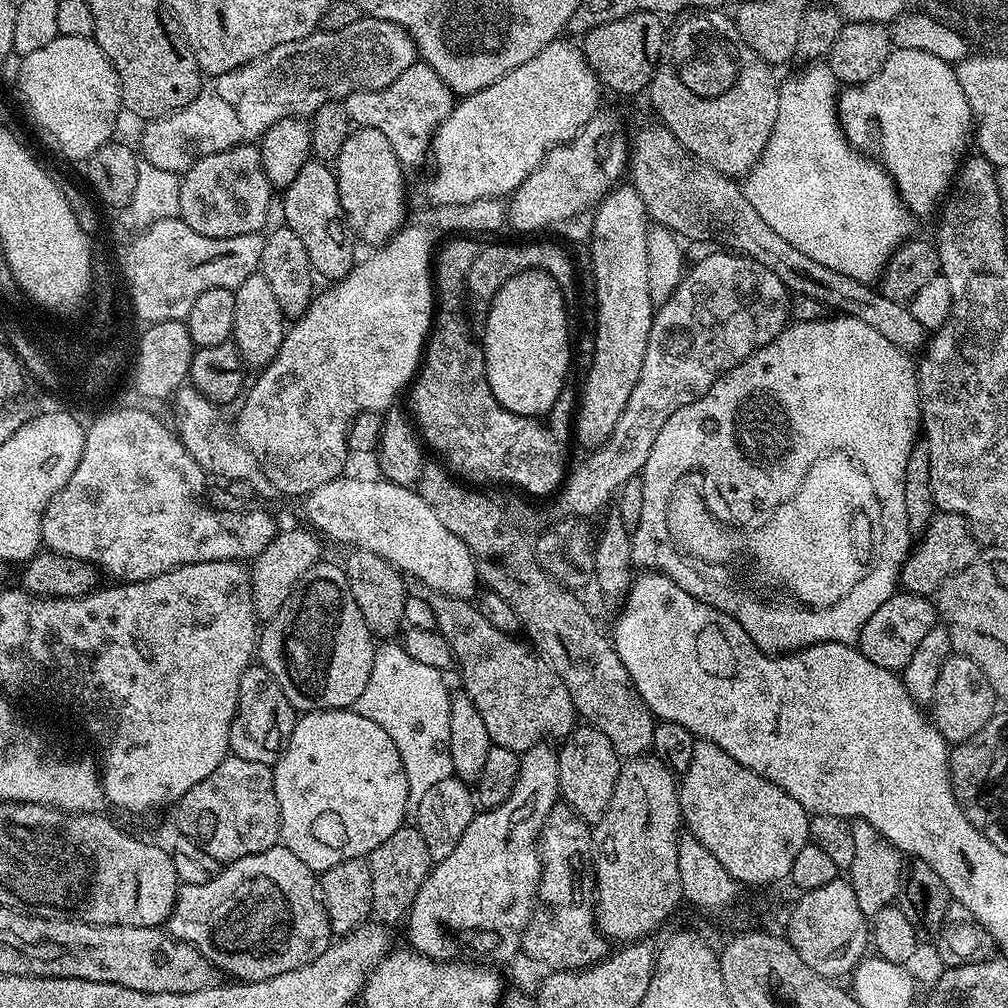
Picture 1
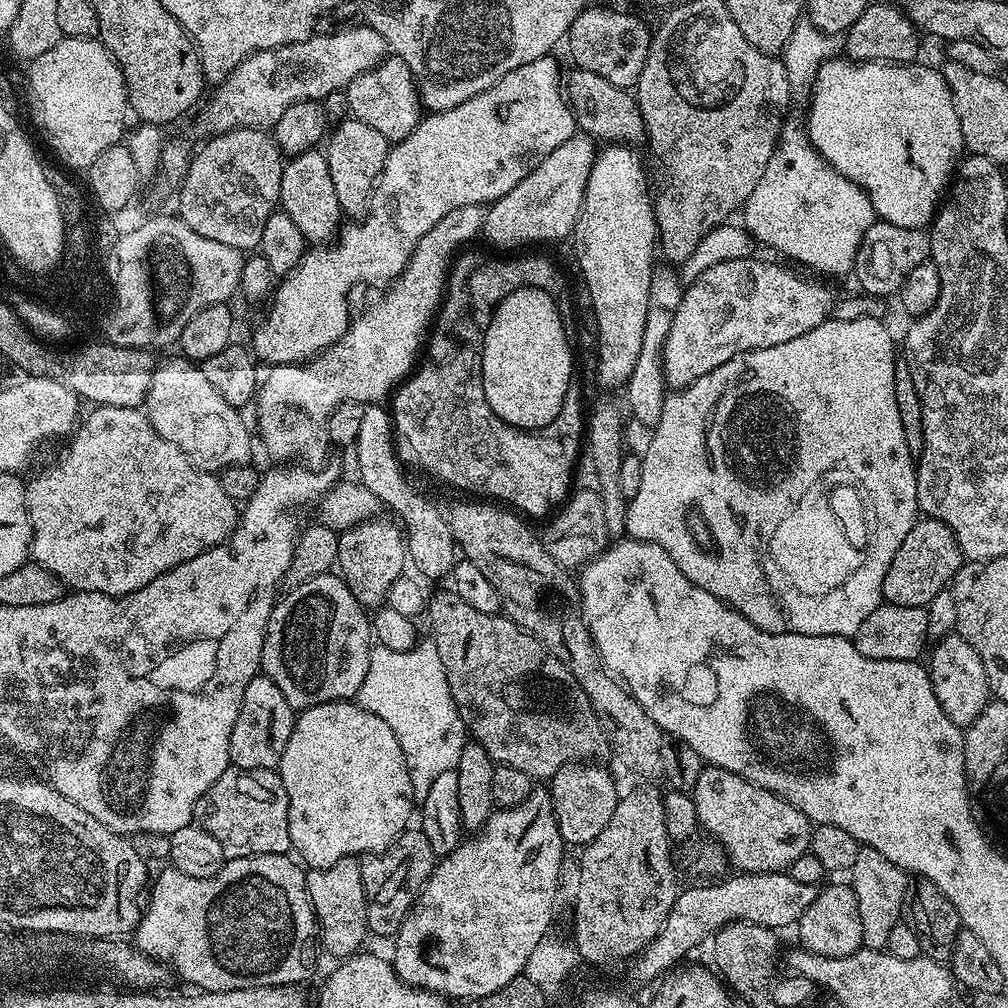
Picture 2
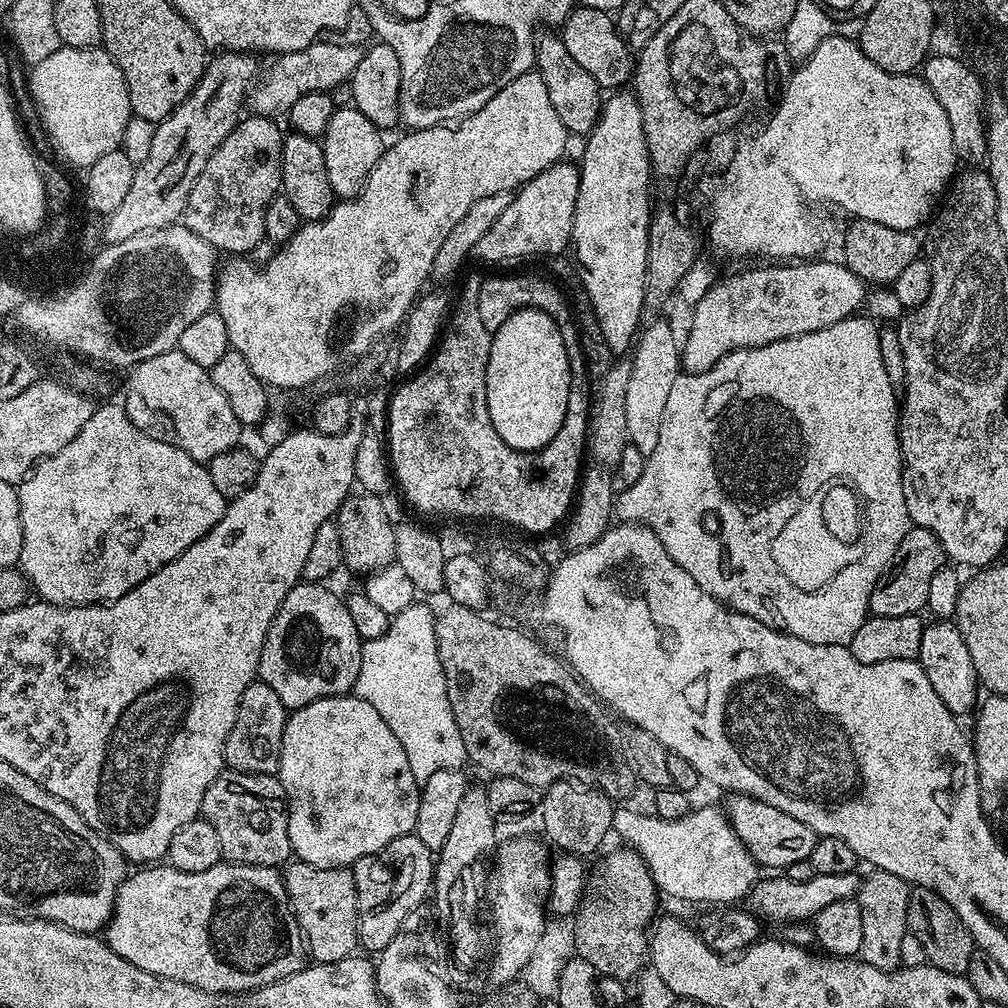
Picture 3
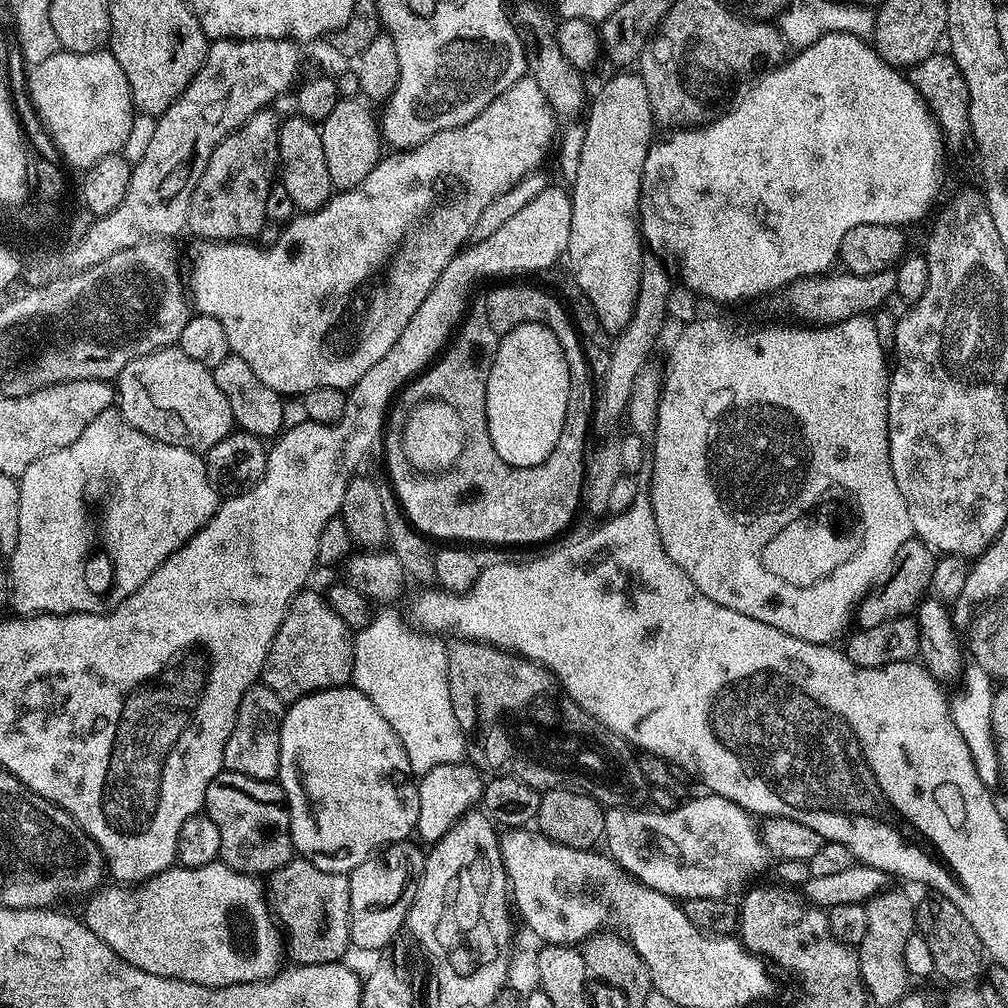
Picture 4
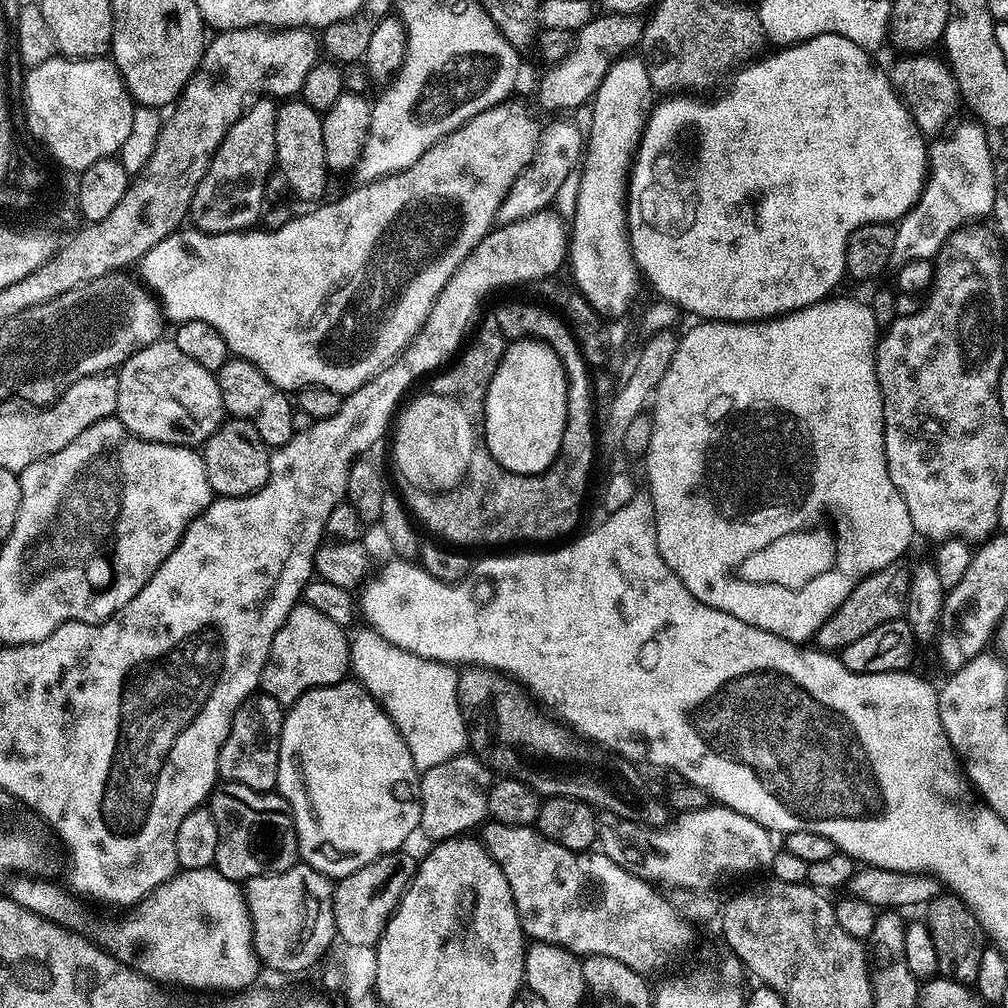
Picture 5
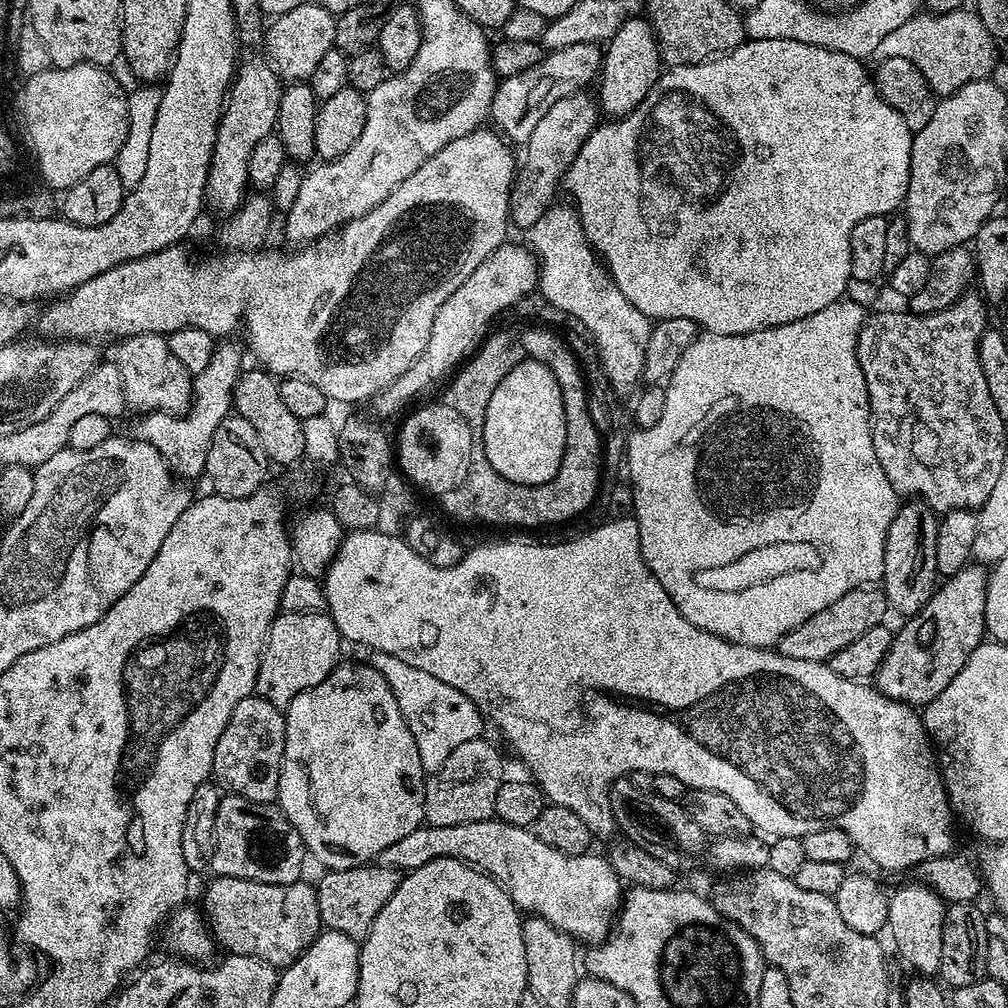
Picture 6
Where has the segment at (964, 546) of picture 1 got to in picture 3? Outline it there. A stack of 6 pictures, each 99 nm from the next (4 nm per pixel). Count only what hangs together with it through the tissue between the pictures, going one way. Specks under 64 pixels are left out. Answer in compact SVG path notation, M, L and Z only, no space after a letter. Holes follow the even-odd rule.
M909 528L891 564L868 596L869 613L873 616L914 616L923 613L928 607L930 582L945 564L944 547L934 533L929 528Z

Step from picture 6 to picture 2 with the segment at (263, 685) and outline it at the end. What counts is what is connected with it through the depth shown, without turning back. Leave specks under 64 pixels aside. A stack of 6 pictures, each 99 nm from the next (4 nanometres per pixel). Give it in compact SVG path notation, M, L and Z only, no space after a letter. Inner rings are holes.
M336 574L315 576L306 582L289 587L287 591L288 593L286 593L285 596L283 593L283 595L277 599L276 606L270 614L270 622L268 623L266 638L262 646L262 654L260 655L260 666L263 675L269 676L274 682L274 686L278 686L278 690L282 690L282 694L286 694L286 702L290 702L290 706L293 710L313 708L319 704L332 704L336 700L343 700L345 702L351 701L366 678L366 670L370 666L370 654L374 647L374 637L370 627L369 613L354 598L354 594L350 594L348 587L345 586L343 580Z

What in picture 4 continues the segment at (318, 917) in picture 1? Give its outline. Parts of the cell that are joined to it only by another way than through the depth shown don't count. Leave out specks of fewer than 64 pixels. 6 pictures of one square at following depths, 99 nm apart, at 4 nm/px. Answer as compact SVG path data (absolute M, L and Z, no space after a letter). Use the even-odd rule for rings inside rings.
M217 862L197 868L173 866L135 886L112 887L116 888L104 888L89 898L82 919L87 928L94 930L94 934L114 950L114 954L130 962L130 966L146 970L146 974L217 988L266 980L276 975L281 967L282 938L270 917L265 889L255 876L235 872L223 862Z

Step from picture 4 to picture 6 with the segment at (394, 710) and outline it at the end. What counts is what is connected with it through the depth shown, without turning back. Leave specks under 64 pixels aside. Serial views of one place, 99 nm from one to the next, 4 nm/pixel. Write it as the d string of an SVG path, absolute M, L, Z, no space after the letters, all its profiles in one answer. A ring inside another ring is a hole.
M373 651L370 663L386 678L394 698L398 702L398 710L402 710L402 718L406 718L406 726L410 726L410 734L414 734L414 742L418 746L418 758L422 762L425 773L437 772L462 746L462 742L481 739L486 721L466 694L454 690L454 686L446 686L442 678L434 678L434 674L426 674L426 670L418 670L418 666L410 666L402 662L402 658L394 658L385 652Z

